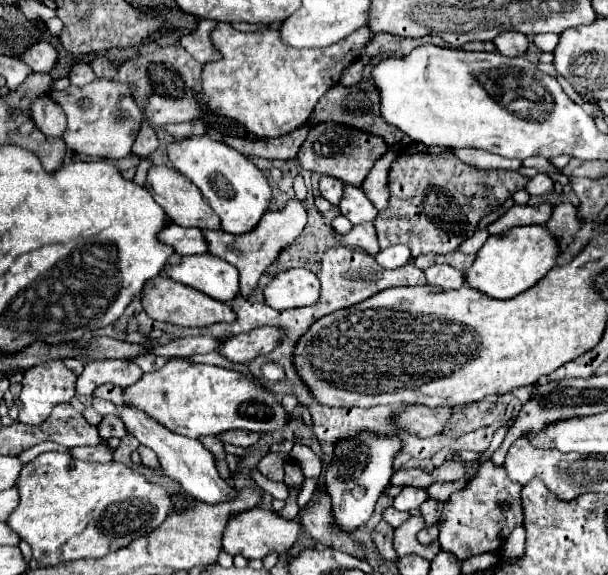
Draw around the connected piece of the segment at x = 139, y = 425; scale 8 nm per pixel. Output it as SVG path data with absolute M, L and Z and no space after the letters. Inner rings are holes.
M128 402L122 404L122 412L120 412L122 424L126 428L126 432L130 436L134 436L140 444L152 448L158 454L158 462L160 468L164 470L164 474L168 474L170 478L178 480L184 488L184 492L192 498L198 498L202 502L224 502L234 498L234 488L230 488L218 474L216 466L214 466L214 456L212 452L208 452L200 440L194 438L186 438L182 434L174 434L170 432L166 426L162 426L160 422L156 422L154 418L150 418L146 412L142 412L140 408L130 406Z

